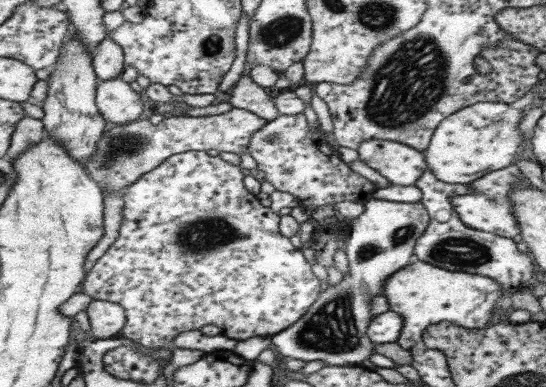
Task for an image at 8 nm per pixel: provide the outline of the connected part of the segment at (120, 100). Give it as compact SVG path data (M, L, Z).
M121 77L99 82L97 103L108 122L117 125L139 121L143 114L141 94Z

